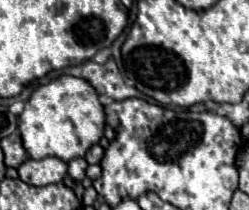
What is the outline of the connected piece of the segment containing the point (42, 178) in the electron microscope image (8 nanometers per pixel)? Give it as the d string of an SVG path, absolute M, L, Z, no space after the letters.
M44 157L44 159L26 159L26 165L18 167L18 175L24 183L44 187L52 183L60 183L68 173L66 161L58 157Z

